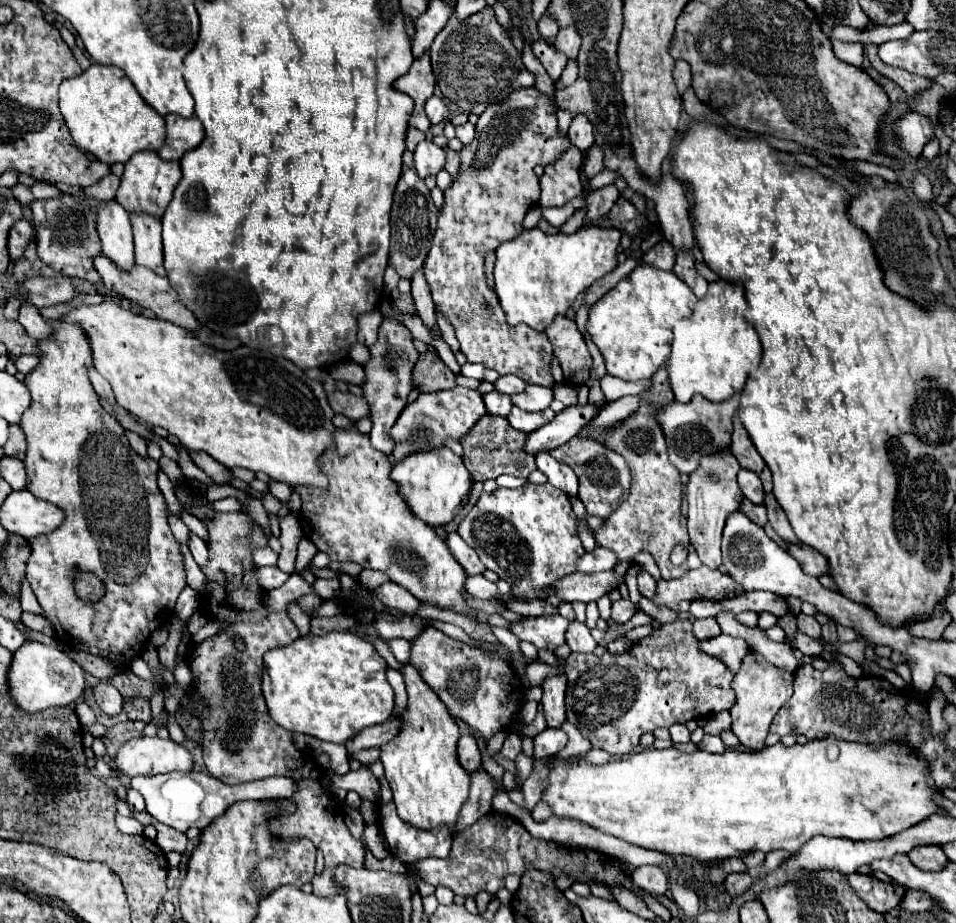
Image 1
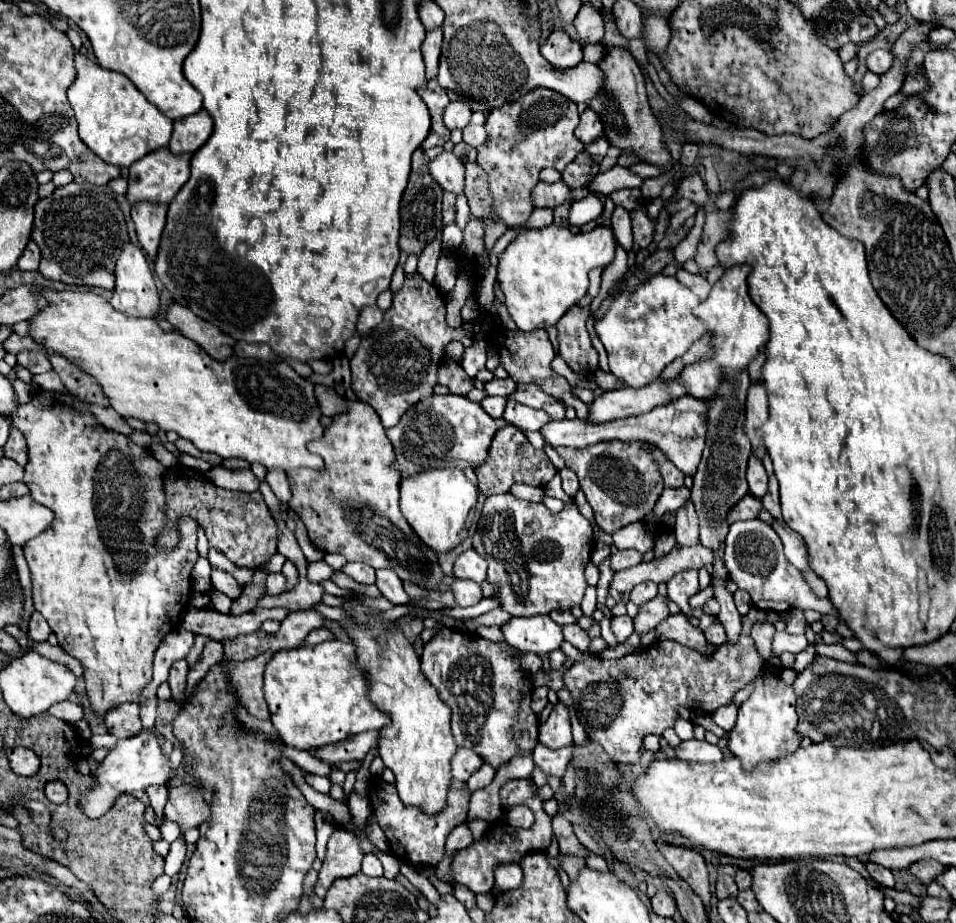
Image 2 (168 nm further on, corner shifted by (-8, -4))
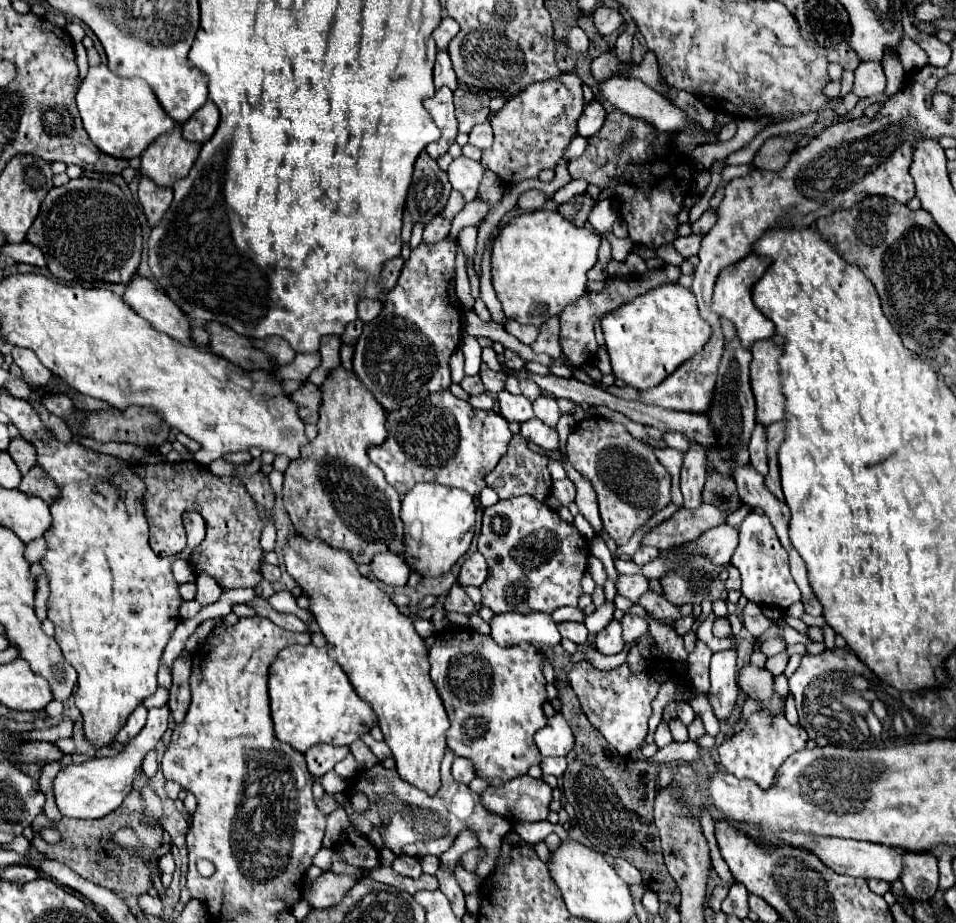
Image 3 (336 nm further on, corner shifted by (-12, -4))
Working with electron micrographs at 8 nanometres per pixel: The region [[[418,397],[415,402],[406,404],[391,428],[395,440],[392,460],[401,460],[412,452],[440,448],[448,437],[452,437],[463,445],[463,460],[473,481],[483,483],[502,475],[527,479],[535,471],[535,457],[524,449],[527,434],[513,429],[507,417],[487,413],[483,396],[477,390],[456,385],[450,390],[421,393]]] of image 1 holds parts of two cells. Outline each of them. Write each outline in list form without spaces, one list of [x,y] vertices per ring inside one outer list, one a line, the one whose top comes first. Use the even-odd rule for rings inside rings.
[[[454,386],[450,390],[421,393],[415,402],[406,404],[397,422],[391,428],[395,440],[392,460],[398,461],[412,452],[420,452],[444,446],[448,437],[460,439],[475,425],[479,418],[487,413],[483,396],[477,390],[464,386]]]
[[[488,413],[479,418],[469,433],[459,439],[463,445],[465,467],[471,473],[473,481],[483,483],[485,480],[497,479],[502,475],[527,479],[529,474],[535,471],[536,462],[533,455],[525,452],[526,438],[526,433],[521,433],[521,430],[513,429],[509,425],[507,417],[502,418]]]

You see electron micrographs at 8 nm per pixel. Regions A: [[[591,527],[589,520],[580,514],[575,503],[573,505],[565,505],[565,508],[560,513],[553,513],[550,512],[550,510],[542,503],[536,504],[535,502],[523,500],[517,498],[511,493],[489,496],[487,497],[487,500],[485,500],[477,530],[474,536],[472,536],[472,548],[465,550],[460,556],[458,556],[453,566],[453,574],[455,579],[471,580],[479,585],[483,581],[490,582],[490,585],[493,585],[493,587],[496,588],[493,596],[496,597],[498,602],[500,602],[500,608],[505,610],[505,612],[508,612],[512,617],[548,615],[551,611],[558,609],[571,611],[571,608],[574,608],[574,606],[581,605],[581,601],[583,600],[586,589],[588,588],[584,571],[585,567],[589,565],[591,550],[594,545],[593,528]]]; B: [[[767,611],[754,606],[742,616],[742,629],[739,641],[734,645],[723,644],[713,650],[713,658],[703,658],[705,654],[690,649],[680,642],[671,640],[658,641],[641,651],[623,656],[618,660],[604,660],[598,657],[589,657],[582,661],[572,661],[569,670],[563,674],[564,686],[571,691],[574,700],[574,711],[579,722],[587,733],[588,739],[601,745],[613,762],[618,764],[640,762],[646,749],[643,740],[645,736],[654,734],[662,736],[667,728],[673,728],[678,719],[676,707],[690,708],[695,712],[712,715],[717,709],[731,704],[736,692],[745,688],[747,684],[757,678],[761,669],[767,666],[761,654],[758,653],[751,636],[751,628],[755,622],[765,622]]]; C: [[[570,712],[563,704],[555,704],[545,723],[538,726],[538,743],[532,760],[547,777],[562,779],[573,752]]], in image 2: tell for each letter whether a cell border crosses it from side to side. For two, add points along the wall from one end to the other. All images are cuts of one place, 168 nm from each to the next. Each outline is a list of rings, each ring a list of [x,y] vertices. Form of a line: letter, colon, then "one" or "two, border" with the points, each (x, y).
A: two, border (472, 546), (487, 563), (486, 580)
B: one
C: two, border (537, 743), (550, 749), (572, 745)

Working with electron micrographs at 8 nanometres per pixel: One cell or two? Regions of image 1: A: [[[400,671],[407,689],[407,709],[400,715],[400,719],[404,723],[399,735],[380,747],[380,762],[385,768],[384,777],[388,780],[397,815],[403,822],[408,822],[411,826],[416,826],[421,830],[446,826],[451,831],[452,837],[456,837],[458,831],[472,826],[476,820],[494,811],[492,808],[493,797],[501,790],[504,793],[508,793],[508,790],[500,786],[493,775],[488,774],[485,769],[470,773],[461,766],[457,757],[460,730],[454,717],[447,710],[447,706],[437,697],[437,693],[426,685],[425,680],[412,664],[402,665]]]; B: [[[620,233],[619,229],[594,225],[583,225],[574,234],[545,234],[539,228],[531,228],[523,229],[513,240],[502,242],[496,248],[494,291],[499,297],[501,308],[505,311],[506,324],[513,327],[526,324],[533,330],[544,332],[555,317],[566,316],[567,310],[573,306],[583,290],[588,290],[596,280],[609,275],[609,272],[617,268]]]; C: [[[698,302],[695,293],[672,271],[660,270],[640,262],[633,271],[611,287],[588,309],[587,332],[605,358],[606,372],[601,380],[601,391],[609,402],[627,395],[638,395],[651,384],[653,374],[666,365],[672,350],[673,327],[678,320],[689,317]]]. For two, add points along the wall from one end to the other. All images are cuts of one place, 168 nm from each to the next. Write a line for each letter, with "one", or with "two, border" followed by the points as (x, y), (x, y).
A: two, border (471, 773), (468, 797), (458, 813), (455, 825), (458, 830)
B: one
C: two, border (607, 373), (626, 380), (650, 379)

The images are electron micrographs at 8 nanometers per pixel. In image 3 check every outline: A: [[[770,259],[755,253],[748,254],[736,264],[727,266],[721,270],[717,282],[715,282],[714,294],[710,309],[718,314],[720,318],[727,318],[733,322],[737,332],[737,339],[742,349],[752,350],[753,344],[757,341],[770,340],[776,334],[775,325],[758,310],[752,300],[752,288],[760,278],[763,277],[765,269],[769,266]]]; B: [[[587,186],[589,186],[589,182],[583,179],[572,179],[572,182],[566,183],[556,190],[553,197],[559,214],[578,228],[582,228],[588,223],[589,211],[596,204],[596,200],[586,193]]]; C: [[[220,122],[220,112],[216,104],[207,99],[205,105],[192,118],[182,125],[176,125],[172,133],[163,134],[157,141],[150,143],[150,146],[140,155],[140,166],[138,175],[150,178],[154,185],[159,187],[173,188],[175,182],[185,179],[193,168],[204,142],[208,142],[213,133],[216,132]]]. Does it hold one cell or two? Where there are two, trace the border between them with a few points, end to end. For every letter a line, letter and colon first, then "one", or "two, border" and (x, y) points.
A: one
B: two, border (585, 193), (576, 194), (564, 204), (558, 206)
C: two, border (181, 125), (181, 135), (186, 140), (194, 141), (201, 145)

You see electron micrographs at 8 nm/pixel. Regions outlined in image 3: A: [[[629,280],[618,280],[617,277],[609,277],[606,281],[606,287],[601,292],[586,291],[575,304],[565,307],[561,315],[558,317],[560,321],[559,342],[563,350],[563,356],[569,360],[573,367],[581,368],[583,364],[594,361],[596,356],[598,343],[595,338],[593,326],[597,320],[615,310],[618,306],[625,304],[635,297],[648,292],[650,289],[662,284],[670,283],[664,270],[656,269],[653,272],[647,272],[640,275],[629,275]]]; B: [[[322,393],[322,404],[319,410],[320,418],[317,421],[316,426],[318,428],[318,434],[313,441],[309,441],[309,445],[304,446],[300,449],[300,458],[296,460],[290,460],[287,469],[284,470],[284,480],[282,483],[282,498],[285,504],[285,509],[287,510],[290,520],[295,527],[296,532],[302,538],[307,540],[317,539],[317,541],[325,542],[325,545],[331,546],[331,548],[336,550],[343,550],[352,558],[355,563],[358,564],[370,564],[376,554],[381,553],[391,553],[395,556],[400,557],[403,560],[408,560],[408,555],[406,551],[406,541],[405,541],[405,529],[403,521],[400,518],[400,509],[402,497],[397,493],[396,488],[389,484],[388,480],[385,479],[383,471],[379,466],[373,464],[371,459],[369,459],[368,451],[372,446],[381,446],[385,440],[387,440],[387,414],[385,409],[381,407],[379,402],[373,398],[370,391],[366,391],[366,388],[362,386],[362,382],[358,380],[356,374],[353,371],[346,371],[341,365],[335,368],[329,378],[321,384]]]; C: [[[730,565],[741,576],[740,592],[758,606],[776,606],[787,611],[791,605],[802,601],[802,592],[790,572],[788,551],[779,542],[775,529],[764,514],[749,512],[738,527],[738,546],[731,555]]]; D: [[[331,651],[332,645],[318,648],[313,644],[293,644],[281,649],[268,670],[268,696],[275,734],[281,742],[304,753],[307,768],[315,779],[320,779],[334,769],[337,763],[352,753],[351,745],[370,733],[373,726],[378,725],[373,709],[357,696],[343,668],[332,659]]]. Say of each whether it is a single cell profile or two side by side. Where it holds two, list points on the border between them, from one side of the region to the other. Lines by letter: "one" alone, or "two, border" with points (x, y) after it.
A: one
B: one
C: one
D: two, border (350, 746), (323, 742), (311, 746), (304, 753)

